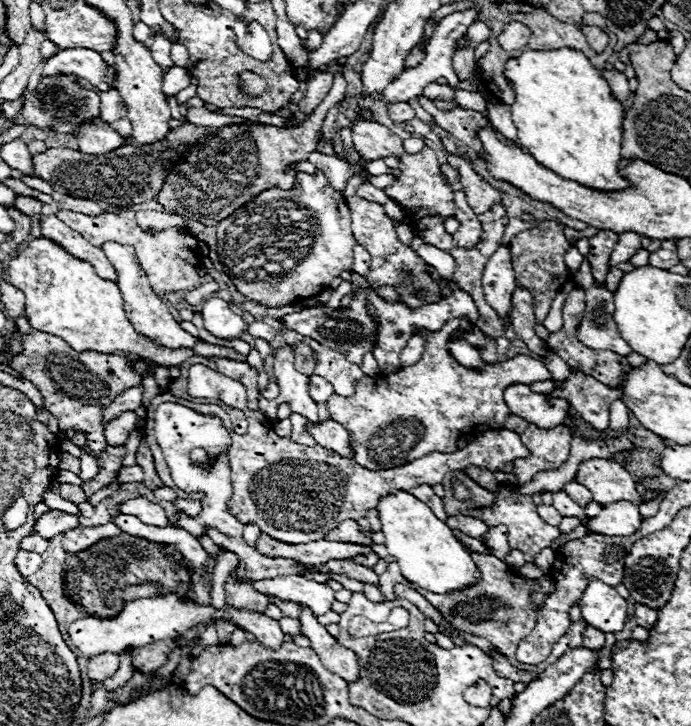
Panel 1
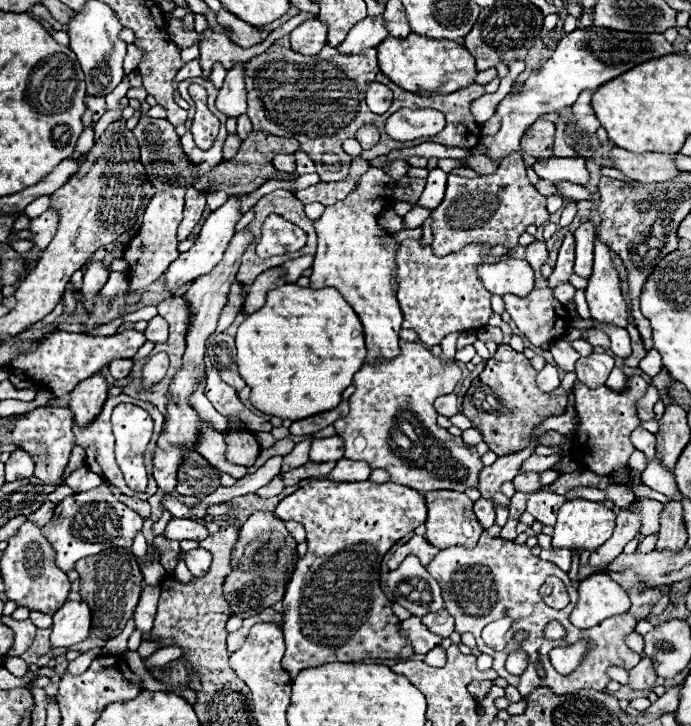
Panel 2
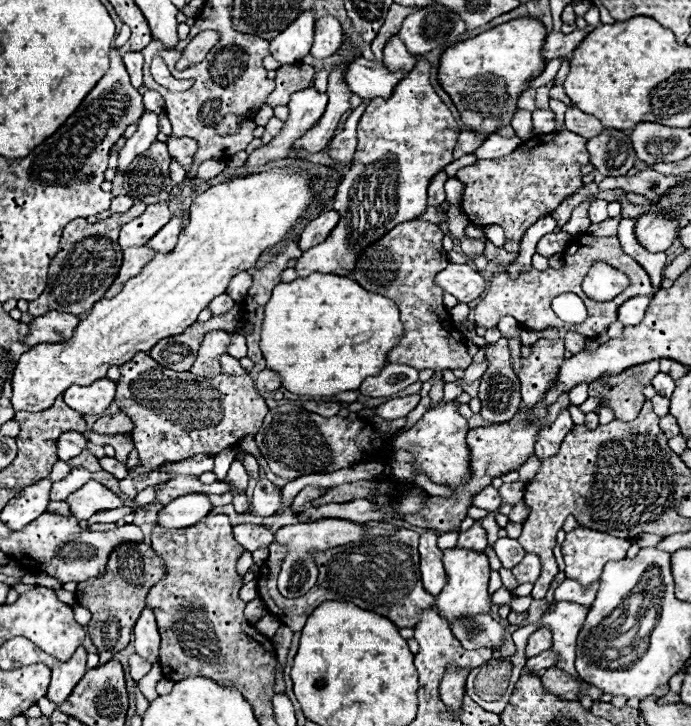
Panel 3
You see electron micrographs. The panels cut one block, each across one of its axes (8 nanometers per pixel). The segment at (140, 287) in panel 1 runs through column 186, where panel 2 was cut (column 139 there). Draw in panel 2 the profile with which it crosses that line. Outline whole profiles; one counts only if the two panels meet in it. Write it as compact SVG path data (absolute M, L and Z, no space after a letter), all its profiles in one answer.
M64 330L52 332L48 338L44 338L38 348L30 354L18 356L12 362L12 368L28 372L28 378L34 380L38 386L46 386L52 390L58 398L64 394L70 394L82 380L96 374L104 364L108 364L114 358L134 358L138 348L146 342L142 332L126 330L114 336L86 336L86 334L70 334Z

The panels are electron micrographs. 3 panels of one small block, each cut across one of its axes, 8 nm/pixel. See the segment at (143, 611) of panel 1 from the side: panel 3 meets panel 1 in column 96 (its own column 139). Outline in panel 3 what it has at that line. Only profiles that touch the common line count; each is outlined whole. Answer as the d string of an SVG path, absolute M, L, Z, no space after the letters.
M144 608L142 616L138 618L134 626L134 646L136 652L148 660L148 662L158 662L158 650L160 650L160 636L158 636L158 626L156 618L150 608Z

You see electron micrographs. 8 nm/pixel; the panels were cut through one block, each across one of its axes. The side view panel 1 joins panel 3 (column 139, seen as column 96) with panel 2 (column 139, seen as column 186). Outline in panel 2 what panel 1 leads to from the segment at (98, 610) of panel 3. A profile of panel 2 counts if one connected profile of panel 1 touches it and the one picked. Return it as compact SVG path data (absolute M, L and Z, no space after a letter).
M112 548L96 556L82 558L76 562L76 570L80 574L80 596L92 610L92 632L102 640L116 638L124 630L124 624L132 618L142 592L142 574L138 560L130 550Z

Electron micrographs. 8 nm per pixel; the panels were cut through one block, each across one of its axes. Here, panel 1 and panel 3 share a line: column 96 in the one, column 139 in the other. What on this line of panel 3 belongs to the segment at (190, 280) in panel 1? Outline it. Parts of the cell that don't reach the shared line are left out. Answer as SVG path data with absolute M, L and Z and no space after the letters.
M158 202L158 204L150 204L146 206L144 214L136 216L132 222L124 224L120 230L120 246L128 248L128 246L144 246L144 242L148 242L158 230L162 230L162 226L166 226L170 222L170 210L166 202Z

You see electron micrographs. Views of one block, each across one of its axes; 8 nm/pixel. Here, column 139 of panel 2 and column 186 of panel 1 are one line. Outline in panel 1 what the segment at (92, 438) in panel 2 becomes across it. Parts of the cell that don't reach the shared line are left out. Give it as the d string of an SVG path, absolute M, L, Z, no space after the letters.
M196 364L190 368L190 376L188 376L188 392L194 398L224 398L224 402L228 406L236 406L240 410L248 410L246 418L250 424L248 434L236 434L232 430L231 421L226 412L216 404L197 404L182 400L172 396L170 392L158 394L148 408L148 430L144 430L144 440L154 456L154 464L156 464L156 472L160 476L160 480L174 488L178 498L190 498L190 500L202 500L204 492L196 492L196 494L186 494L184 490L178 490L168 464L162 456L160 446L154 440L154 430L152 430L152 422L154 422L153 414L156 406L160 402L182 402L184 406L190 406L198 412L204 414L218 414L223 420L223 425L230 430L232 436L232 448L230 448L230 460L232 460L232 470L234 470L234 496L236 496L236 504L242 502L244 504L244 518L238 518L242 524L256 524L260 528L260 532L268 534L270 538L278 540L278 542L286 542L286 544L308 544L314 540L322 540L334 526L338 526L344 520L358 520L362 516L366 516L366 512L370 508L376 508L380 498L388 496L388 494L396 494L398 490L408 490L410 486L418 486L422 482L434 486L438 482L442 482L442 478L452 472L452 470L466 470L466 466L482 466L488 468L492 472L496 472L504 462L514 462L516 458L528 456L528 450L522 446L520 436L514 434L512 430L486 430L482 432L476 440L472 440L466 448L450 452L450 454L442 454L442 452L434 452L428 454L424 458L418 458L406 466L400 468L390 468L390 470L368 470L360 464L356 464L354 460L348 458L338 458L338 454L318 446L302 446L296 444L290 438L280 438L274 432L274 424L270 420L264 418L262 412L254 412L248 408L246 404L246 388L232 380L226 378L224 374L218 374L216 370L210 370L208 366Z

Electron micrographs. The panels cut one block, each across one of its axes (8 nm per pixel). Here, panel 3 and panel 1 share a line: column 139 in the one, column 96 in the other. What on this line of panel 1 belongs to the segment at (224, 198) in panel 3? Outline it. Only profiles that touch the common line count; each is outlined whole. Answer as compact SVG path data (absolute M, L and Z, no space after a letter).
M48 238L28 242L28 246L10 260L8 276L10 284L26 294L24 314L30 326L38 332L64 338L68 346L78 352L136 354L166 366L180 366L192 356L190 350L158 348L148 338L140 336L124 312L124 300L118 286L110 280L98 278L90 264L68 256Z

